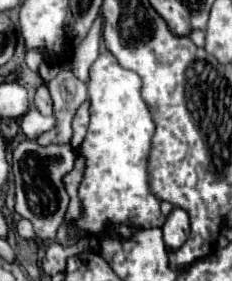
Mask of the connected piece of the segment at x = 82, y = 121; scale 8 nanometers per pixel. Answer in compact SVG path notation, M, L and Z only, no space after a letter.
M89 101L81 103L75 117L73 117L73 139L71 139L71 147L77 149L81 145L81 139L85 137L89 125Z

